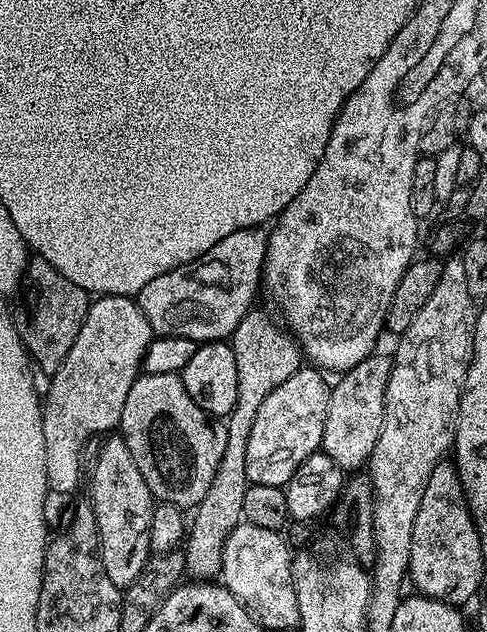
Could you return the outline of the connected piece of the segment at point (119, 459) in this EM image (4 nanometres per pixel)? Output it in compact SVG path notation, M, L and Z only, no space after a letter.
M111 434L106 441L94 463L94 480L90 483L88 499L94 504L98 522L104 573L112 577L112 585L125 589L140 577L144 565L150 560L150 526L156 500L140 469L136 469L136 461L132 461L132 453L128 453L128 445L121 434Z

